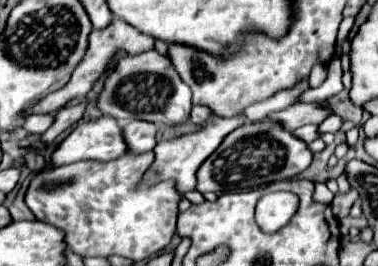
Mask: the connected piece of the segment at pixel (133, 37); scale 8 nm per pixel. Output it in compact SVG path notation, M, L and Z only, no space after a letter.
M116 17L116 19L112 21L112 25L108 25L106 29L102 29L102 31L94 29L94 31L90 33L90 47L88 47L88 51L86 51L86 57L84 57L82 63L74 69L72 79L68 81L68 85L66 85L62 91L52 93L50 97L44 97L36 107L32 107L32 109L28 111L28 115L30 115L30 113L54 113L54 111L62 109L70 99L74 99L74 97L84 97L84 95L92 89L94 81L96 81L96 79L104 73L104 69L110 65L110 61L114 59L116 49L123 49L128 54L133 55L142 53L142 51L150 51L150 49L154 49L154 37L148 37L148 35L140 33L138 29L134 29L132 25L128 25L126 21L122 21L122 19L118 19L118 17Z

